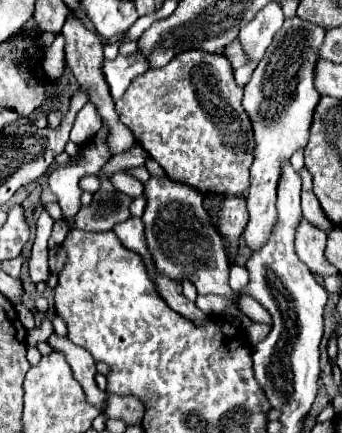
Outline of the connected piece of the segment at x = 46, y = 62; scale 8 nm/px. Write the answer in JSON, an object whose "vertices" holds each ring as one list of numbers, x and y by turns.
{"vertices":[[62,34,58,36,56,44,52,44,52,50,48,50,48,56,44,56,44,60,40,62,44,74,48,78,58,78,64,72,66,67,64,55,64,37]]}

